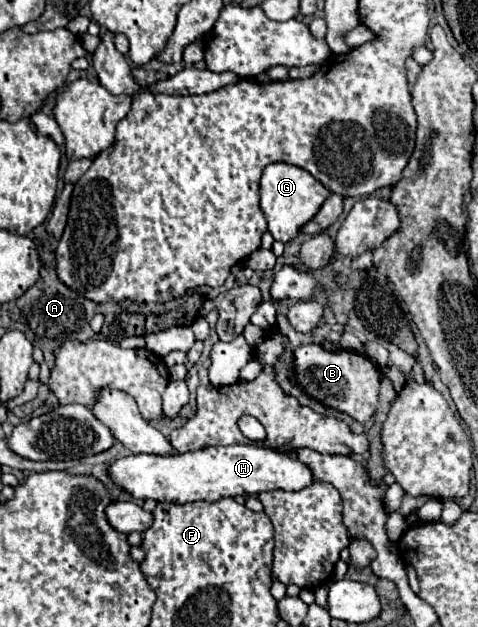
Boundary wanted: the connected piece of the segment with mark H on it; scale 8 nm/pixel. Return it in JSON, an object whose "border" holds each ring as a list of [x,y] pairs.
{"border":[[[258,445],[208,447],[202,451],[174,455],[128,455],[110,465],[112,479],[136,499],[170,503],[220,501],[236,495],[260,495],[264,491],[298,491],[312,483],[312,473],[298,459]]]}

